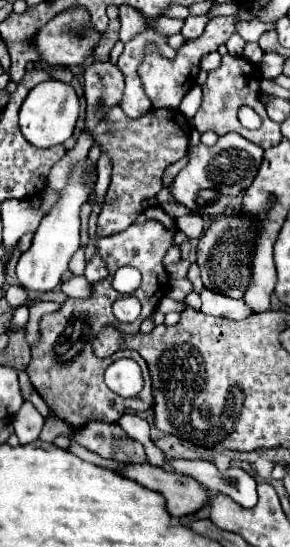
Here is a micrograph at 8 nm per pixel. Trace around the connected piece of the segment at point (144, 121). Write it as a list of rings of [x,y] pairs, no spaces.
[[[91,63],[85,73],[85,99],[87,99],[87,133],[109,155],[113,173],[111,185],[105,195],[105,207],[97,219],[97,237],[107,237],[127,229],[143,211],[141,201],[151,199],[161,191],[161,175],[167,165],[179,161],[187,153],[189,123],[177,109],[151,109],[149,113],[131,119],[121,109],[123,101],[123,73],[119,67],[105,63]]]

